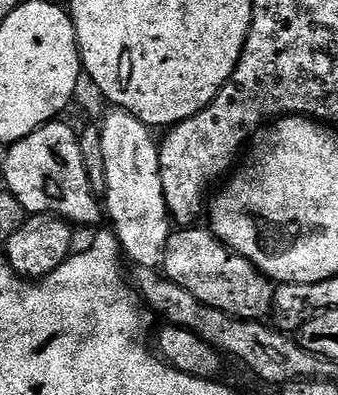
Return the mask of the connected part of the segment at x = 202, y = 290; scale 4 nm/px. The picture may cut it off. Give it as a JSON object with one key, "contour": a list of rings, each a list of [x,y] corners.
{"contour":[[[192,225],[172,230],[163,250],[161,271],[172,283],[181,285],[197,301],[239,319],[266,320],[272,314],[272,280],[262,275],[245,257],[230,251],[206,226]]]}

